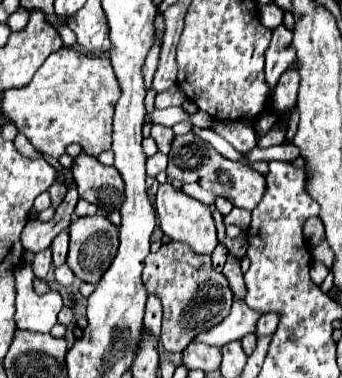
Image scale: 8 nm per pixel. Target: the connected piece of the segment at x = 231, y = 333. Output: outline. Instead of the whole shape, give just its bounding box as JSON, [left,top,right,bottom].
[192,300,260,346]

